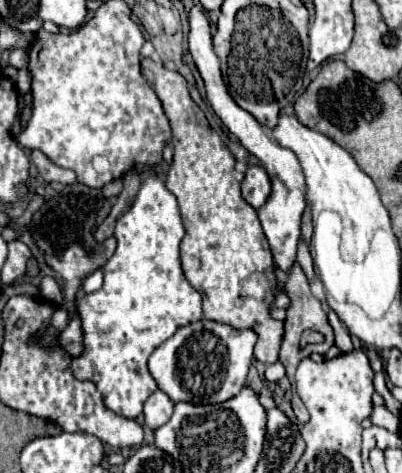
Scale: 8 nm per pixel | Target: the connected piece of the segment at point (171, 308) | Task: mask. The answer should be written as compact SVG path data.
M150 175L148 179L144 179L132 201L132 207L118 217L114 237L116 237L116 251L104 265L102 289L84 295L78 301L84 331L84 353L72 359L72 371L76 379L86 379L96 385L96 389L102 393L104 405L110 411L126 419L136 419L142 413L144 401L158 389L146 365L148 357L156 347L160 347L168 337L172 337L178 327L202 319L202 295L186 281L182 273L180 265L180 241L184 237L182 217L174 193L166 189L160 177Z

